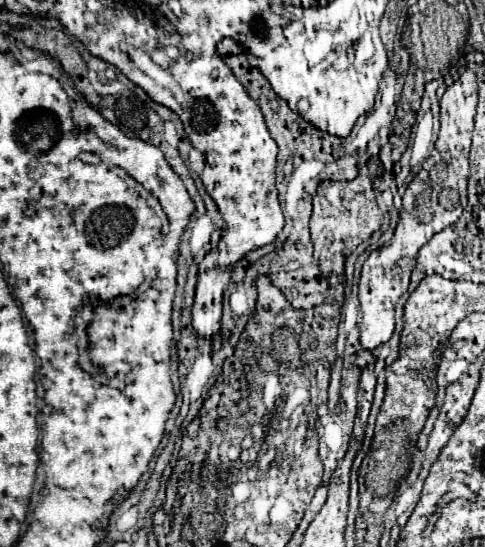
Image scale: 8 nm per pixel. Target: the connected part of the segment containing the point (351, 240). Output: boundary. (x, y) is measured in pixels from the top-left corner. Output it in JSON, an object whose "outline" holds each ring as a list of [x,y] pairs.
{"outline":[[[362,171],[354,181],[350,183],[334,183],[334,181],[322,181],[318,185],[318,201],[320,201],[320,215],[314,215],[310,219],[310,235],[314,243],[314,253],[318,255],[320,269],[328,271],[328,281],[332,291],[338,293],[344,291],[344,261],[346,255],[350,255],[362,241],[366,241],[374,231],[382,225],[382,211],[376,205],[376,197],[372,191],[372,179],[366,171]]]}

